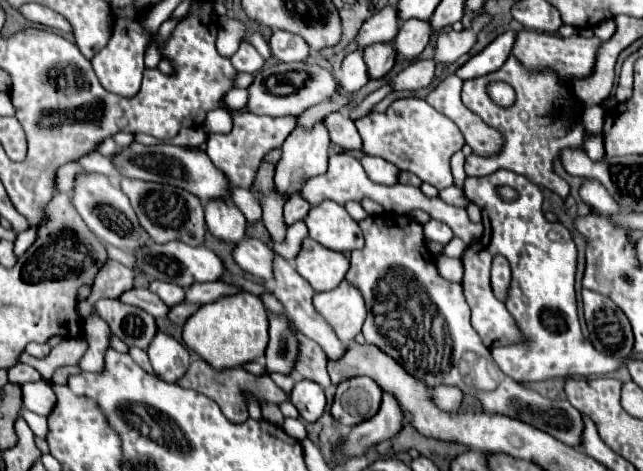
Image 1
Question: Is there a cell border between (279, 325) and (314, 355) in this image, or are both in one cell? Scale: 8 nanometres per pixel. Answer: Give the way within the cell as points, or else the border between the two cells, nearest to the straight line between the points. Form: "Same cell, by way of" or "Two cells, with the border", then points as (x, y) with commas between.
Two cells, with the border (293, 328), (291, 329), (291, 331), (296, 335), (296, 338), (298, 339), (298, 355), (294, 364), (293, 374)

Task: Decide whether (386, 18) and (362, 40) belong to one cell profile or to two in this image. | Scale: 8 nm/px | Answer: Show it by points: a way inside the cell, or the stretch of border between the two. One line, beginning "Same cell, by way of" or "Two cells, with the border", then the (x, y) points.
Same cell, by way of (378, 32)

